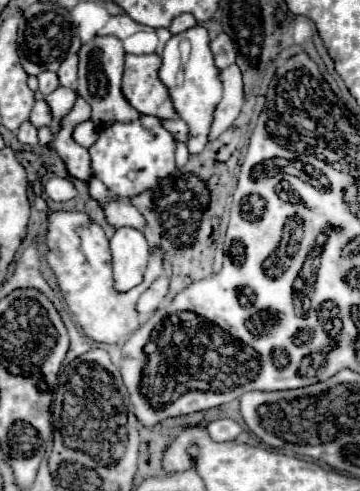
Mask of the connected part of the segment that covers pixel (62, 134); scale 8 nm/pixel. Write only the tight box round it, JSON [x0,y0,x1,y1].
[53,109,93,181]

